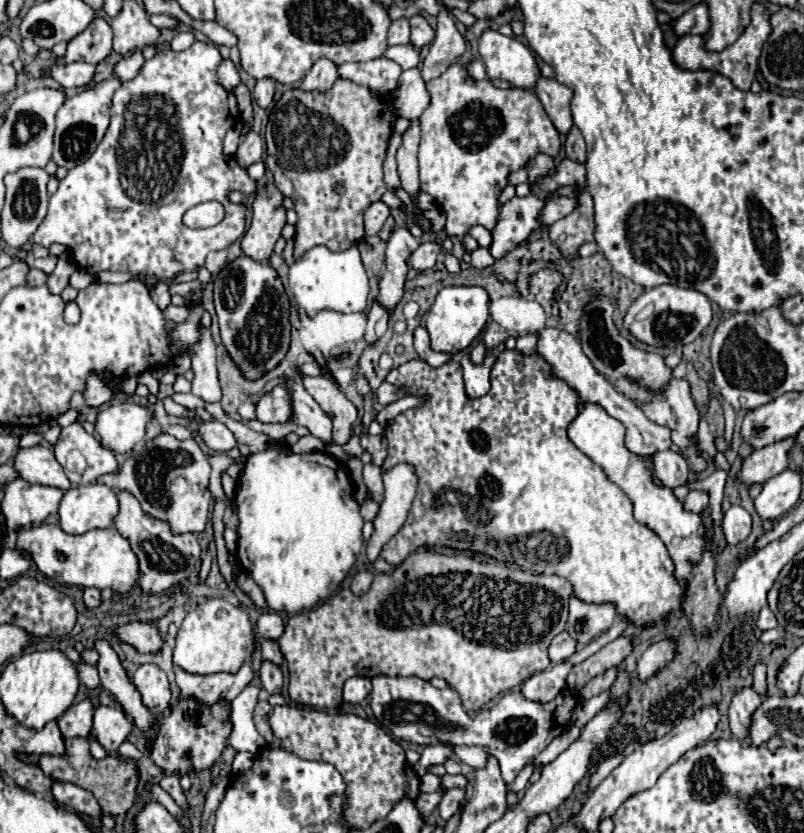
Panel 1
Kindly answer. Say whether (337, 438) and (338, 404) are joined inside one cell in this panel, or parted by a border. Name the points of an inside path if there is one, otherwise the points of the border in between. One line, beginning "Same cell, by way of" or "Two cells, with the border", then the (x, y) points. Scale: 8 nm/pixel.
Same cell, by way of (340, 435)

